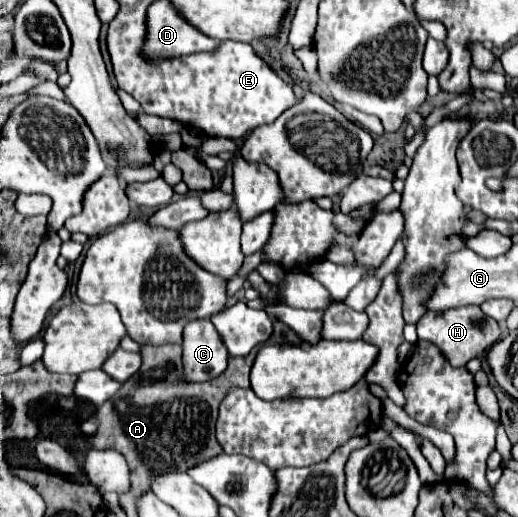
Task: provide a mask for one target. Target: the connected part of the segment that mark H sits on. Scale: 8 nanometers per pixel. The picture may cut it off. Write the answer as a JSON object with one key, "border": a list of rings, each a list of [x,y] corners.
{"border":[[[463,306],[463,308],[453,308],[445,314],[443,312],[423,314],[421,320],[417,322],[417,334],[419,340],[435,344],[451,366],[465,366],[471,358],[483,354],[487,348],[491,348],[493,342],[501,338],[501,328],[493,318],[485,316],[479,306]]]}

